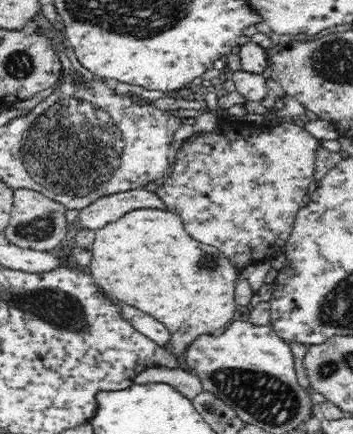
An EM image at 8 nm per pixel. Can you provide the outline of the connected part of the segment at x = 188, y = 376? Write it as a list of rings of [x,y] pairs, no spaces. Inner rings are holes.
[[[152,367],[140,373],[135,384],[166,383],[176,389],[187,399],[194,399],[204,391],[200,378],[188,369],[168,369],[167,367]]]

